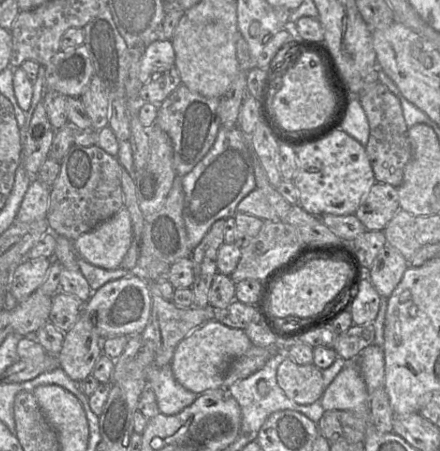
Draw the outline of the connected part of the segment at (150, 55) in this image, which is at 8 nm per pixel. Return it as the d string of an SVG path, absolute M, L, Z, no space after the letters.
M153 40L146 45L140 61L139 79L148 82L161 69L174 66L175 52L170 40Z

